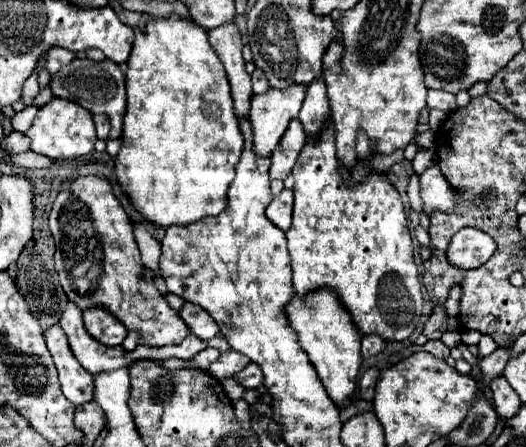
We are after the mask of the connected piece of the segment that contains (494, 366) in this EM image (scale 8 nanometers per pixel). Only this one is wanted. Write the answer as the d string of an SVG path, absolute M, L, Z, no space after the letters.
M498 346L496 352L492 352L490 356L482 358L480 362L480 368L482 368L482 374L484 374L484 382L490 384L490 380L498 374L502 374L506 362L510 358L510 346Z

